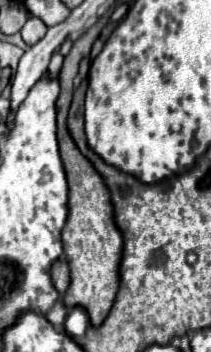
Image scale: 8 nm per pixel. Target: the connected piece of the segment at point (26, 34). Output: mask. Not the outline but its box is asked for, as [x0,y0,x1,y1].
[21,17,47,45]

